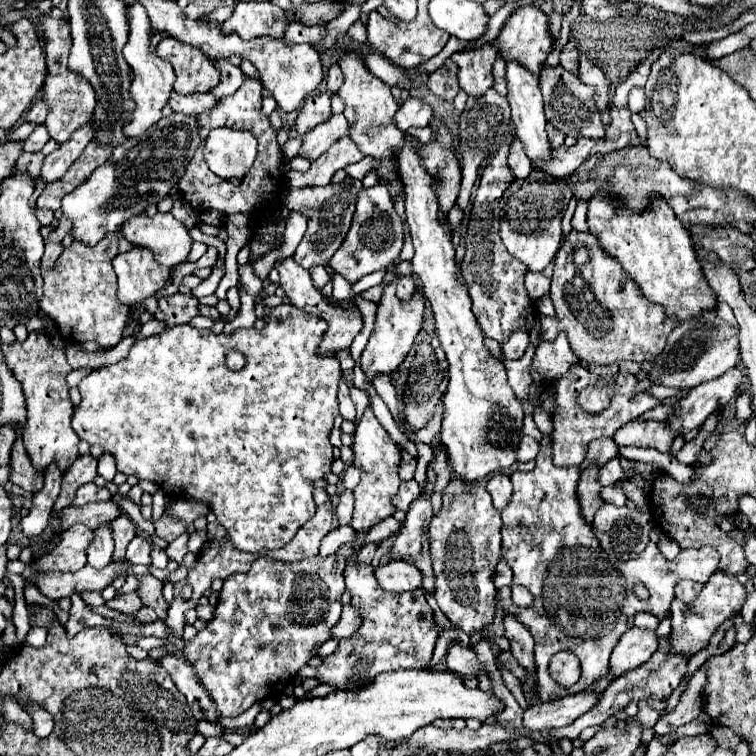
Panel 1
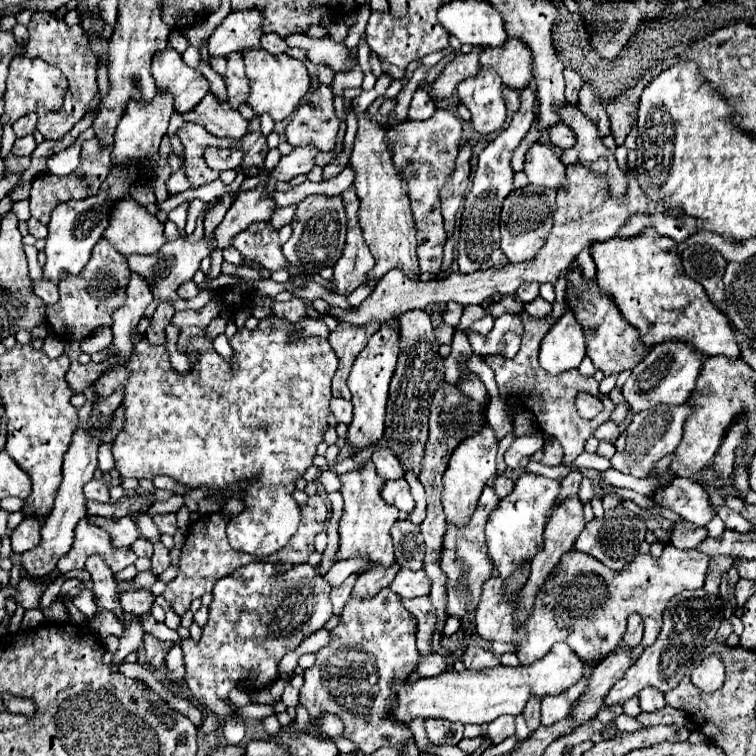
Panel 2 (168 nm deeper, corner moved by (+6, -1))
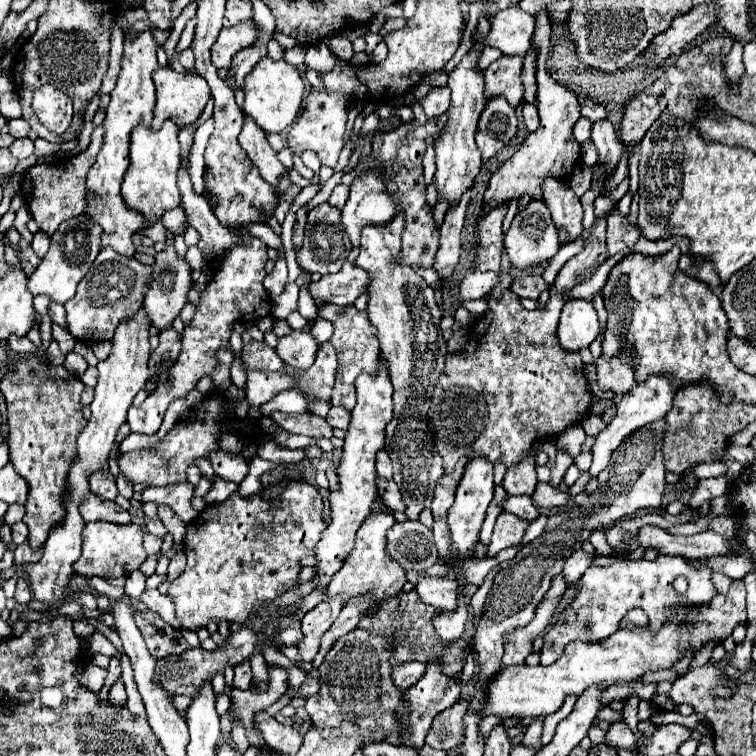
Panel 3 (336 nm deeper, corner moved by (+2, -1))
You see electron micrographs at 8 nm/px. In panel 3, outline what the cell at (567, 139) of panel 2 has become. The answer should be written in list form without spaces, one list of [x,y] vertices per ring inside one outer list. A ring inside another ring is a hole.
[[[580,118],[576,122],[576,126],[574,126],[574,138],[576,138],[576,142],[582,144],[582,142],[590,140],[590,126],[592,126],[592,122],[588,118]]]

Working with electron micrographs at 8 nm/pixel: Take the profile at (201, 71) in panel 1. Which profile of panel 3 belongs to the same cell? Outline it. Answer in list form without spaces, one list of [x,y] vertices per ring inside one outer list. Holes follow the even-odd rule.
[[[158,66],[154,72],[154,84],[156,84],[156,108],[154,108],[154,120],[152,126],[160,128],[164,120],[172,118],[178,126],[192,124],[204,110],[206,102],[210,100],[210,86],[200,74],[182,74],[176,72],[172,66]]]

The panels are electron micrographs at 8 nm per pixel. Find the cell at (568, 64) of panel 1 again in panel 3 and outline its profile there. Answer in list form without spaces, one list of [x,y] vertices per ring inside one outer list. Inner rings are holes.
[[[578,96],[578,102],[580,102],[580,108],[582,108],[582,116],[588,118],[590,122],[596,122],[596,120],[606,118],[606,110],[602,106],[598,106],[596,102],[592,102],[590,98]]]

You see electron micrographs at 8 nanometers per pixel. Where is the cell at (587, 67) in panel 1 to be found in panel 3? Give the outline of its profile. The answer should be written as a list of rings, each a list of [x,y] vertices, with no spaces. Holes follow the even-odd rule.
[[[608,118],[592,124],[592,142],[598,150],[600,162],[608,164],[608,168],[612,168],[612,172],[614,172],[614,168],[622,156],[624,144],[620,142],[620,138],[618,138],[618,134]]]

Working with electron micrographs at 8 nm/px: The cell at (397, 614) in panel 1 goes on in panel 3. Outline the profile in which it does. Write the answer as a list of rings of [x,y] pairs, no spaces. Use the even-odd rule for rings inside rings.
[[[356,628],[352,632],[348,632],[346,636],[342,636],[340,640],[334,642],[334,646],[326,652],[324,662],[320,664],[318,672],[320,672],[320,690],[314,696],[306,698],[306,712],[312,718],[314,728],[324,730],[324,728],[338,728],[342,722],[352,722],[360,728],[360,736],[362,742],[368,744],[372,740],[372,736],[382,730],[384,732],[384,742],[392,744],[392,746],[404,746],[404,738],[408,736],[408,716],[410,716],[410,708],[408,704],[404,704],[404,692],[394,684],[392,680],[392,654],[398,646],[402,646],[402,642],[406,640],[406,632],[404,630],[396,630],[390,636],[378,636],[372,630],[362,630]],[[404,706],[402,716],[398,716],[398,708]]]

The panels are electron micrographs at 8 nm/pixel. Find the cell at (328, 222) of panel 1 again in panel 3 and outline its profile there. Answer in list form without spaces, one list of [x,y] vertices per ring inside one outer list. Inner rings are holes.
[[[324,202],[324,204],[320,204],[320,206],[316,206],[316,208],[312,208],[310,212],[308,212],[308,222],[306,222],[306,232],[304,232],[304,244],[302,244],[302,248],[300,250],[296,250],[296,260],[298,260],[298,264],[302,266],[302,268],[306,268],[308,272],[318,272],[318,274],[322,274],[322,276],[326,276],[326,274],[334,274],[334,272],[338,272],[340,268],[342,268],[342,262],[346,260],[346,256],[348,256],[348,252],[352,250],[350,248],[350,244],[346,242],[338,242],[338,236],[342,236],[344,232],[344,226],[342,226],[342,222],[340,222],[340,208],[334,208],[334,206],[330,206],[328,202]]]

